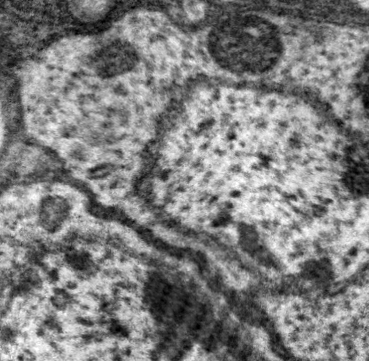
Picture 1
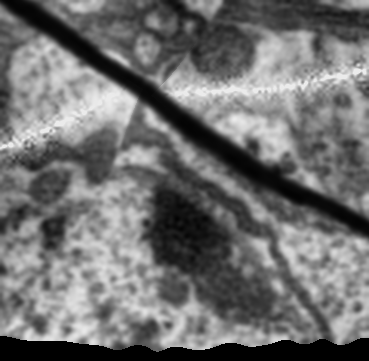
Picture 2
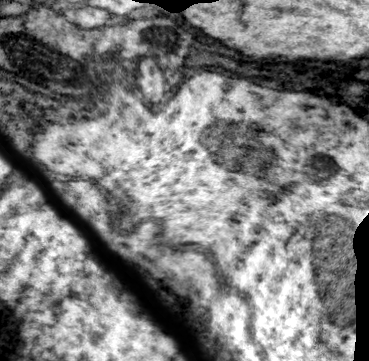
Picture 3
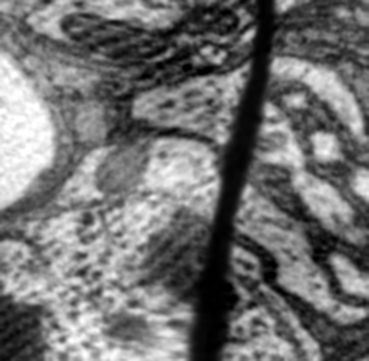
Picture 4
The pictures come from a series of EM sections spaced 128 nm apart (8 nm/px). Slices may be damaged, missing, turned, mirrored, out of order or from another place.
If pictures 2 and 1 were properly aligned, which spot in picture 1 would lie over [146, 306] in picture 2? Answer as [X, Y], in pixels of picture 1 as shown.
[151, 355]

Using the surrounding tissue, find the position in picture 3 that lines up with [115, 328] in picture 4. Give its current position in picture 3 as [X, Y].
[93, 319]

